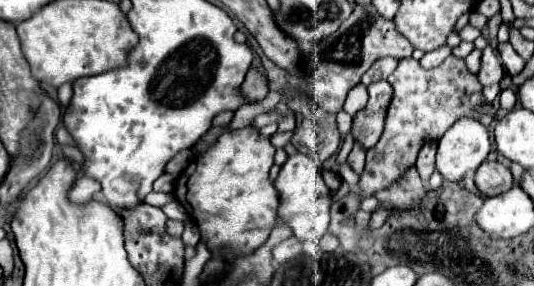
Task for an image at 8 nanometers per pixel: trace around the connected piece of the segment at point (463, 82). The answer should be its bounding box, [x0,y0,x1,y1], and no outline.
[359,54,495,196]

